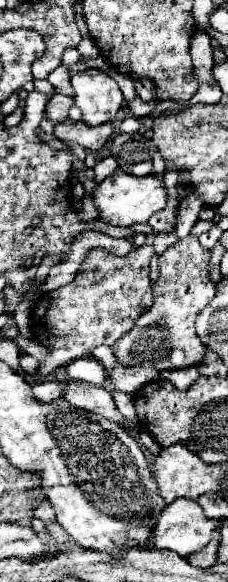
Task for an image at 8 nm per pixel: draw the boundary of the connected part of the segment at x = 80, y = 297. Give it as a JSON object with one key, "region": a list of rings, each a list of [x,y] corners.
{"region":[[[157,233],[148,236],[144,246],[128,256],[114,256],[102,248],[92,248],[74,282],[44,294],[36,302],[30,312],[32,330],[36,340],[50,348],[50,354],[40,362],[38,374],[50,374],[72,360],[82,358],[84,352],[100,344],[112,346],[134,326],[134,320],[142,314],[142,310],[152,304],[148,266],[155,253],[154,235],[156,237]]]}

